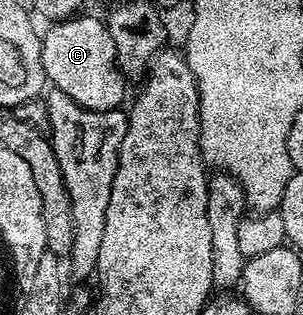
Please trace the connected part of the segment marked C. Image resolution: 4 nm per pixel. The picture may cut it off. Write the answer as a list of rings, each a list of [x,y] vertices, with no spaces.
[[[73,16],[60,21],[48,31],[43,31],[40,51],[44,77],[55,89],[66,92],[87,110],[114,110],[124,98],[125,75],[116,64],[116,49],[107,25],[96,18]]]

